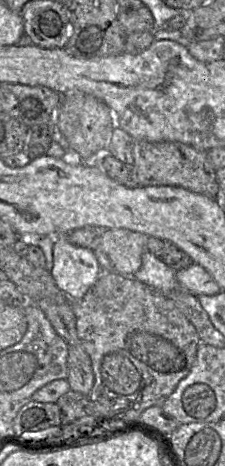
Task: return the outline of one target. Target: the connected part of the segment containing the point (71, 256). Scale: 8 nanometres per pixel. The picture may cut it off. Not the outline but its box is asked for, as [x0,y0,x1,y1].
[51,235,102,301]

